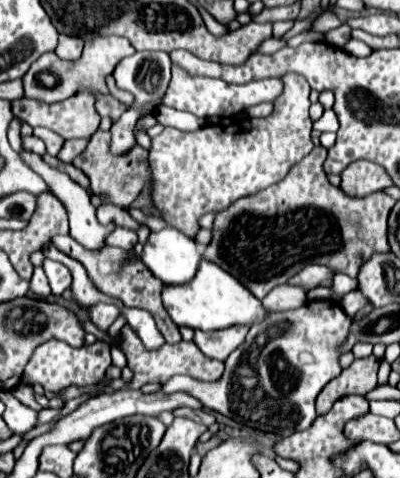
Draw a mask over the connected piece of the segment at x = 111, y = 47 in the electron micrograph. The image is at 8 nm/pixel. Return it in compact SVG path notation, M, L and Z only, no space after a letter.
M89 37L85 41L83 55L77 61L63 61L55 53L45 53L23 75L25 97L39 99L45 103L57 103L57 101L65 101L67 97L71 97L79 91L91 91L91 93L107 95L109 93L109 89L105 85L107 75L113 73L115 65L123 57L129 57L133 53L135 53L133 45L129 45L129 41L125 41L121 37Z

